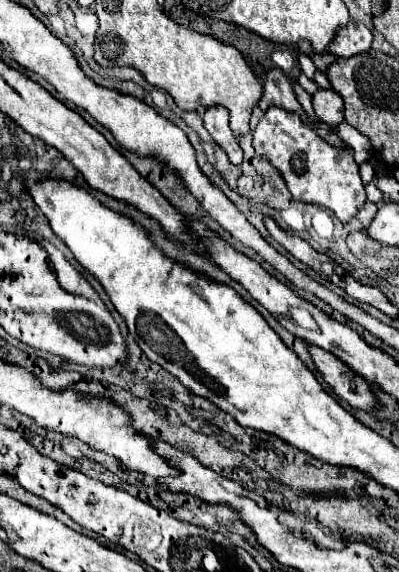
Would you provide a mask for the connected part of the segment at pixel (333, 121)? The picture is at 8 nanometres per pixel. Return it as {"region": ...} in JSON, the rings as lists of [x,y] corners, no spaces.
{"region":[[[318,88],[316,94],[312,96],[312,106],[314,106],[316,116],[324,124],[328,124],[330,128],[336,128],[338,124],[344,122],[342,98],[334,90],[322,90],[322,88]]]}

